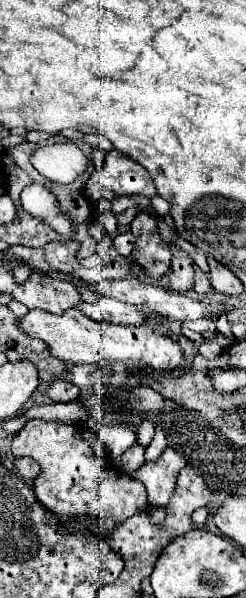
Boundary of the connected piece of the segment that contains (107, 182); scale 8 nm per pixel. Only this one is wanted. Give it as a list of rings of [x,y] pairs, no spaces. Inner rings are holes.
[[[109,151],[107,161],[101,169],[95,171],[95,179],[99,179],[101,187],[117,193],[117,195],[143,195],[153,197],[157,189],[139,163],[131,161],[127,155],[119,151]]]

